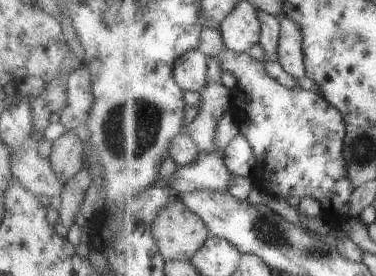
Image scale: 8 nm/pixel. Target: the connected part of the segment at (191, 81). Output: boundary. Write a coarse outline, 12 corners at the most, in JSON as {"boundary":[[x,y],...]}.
{"boundary":[[200,49],[180,57],[175,79],[184,91],[208,87],[209,58]]}

